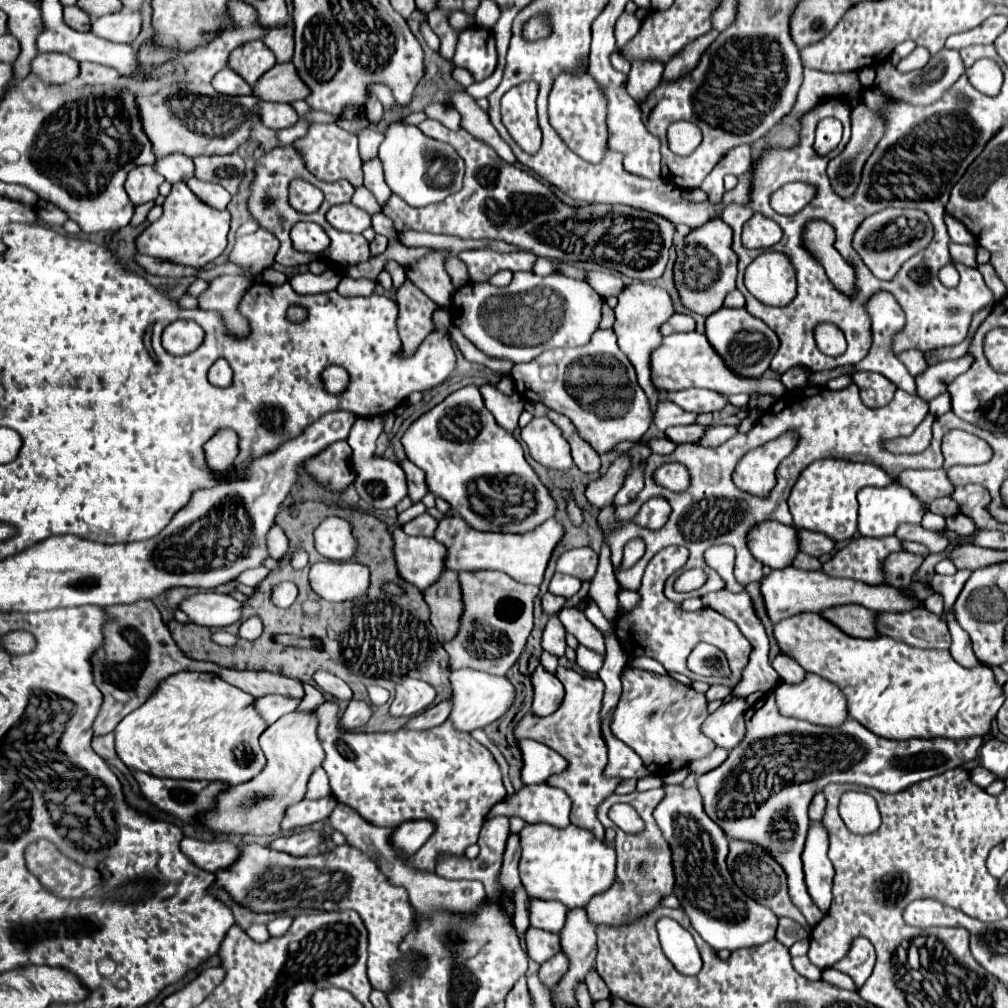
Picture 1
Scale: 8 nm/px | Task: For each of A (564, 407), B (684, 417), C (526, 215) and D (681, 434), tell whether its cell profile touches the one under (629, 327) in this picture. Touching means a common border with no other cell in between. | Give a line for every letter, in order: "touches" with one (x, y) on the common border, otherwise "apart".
A: touches (634, 370)
B: touches (658, 404)
C: touches (645, 282)
D: apart

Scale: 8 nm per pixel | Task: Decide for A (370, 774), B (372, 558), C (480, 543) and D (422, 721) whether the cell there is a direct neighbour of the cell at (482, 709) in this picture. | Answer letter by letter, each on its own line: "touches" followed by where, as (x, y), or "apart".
A: touches (456, 729)
B: touches (450, 685)
C: apart
D: touches (450, 709)

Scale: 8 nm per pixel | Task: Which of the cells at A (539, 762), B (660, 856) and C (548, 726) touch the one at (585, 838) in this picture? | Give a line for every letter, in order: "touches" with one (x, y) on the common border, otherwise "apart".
A: apart
B: touches (611, 881)
C: touches (589, 831)

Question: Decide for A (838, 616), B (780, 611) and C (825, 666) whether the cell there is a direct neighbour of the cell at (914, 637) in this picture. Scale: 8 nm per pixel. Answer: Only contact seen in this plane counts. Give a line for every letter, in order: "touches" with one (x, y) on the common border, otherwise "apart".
A: touches (874, 624)
B: touches (900, 612)
C: touches (910, 645)

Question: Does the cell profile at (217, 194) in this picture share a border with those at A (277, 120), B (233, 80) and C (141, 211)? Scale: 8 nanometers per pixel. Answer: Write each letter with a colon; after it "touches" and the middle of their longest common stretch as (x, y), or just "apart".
A: apart
B: apart
C: apart

